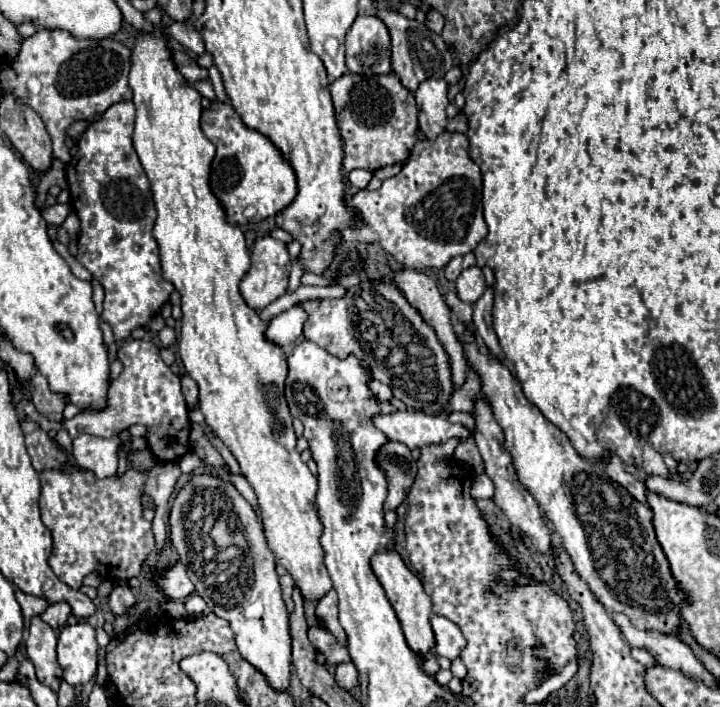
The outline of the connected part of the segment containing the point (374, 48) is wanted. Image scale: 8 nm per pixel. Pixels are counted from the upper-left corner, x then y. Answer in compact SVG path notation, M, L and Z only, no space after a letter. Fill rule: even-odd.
M362 14L354 20L346 34L346 66L354 74L388 74L392 70L390 62L390 34L386 24L374 14Z

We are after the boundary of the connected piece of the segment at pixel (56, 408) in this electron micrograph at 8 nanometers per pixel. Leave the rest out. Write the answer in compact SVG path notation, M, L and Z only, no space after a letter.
M36 372L32 376L32 382L30 382L30 390L32 390L32 404L36 406L36 410L40 414L44 414L50 422L62 422L62 410L66 406L66 400L64 396L52 392L48 388L48 380Z

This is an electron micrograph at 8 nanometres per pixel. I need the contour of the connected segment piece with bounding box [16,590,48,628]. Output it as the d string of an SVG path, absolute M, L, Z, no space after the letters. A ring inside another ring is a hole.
M16 590L16 600L22 608L22 616L24 616L24 624L28 628L28 620L34 616L34 614L42 614L48 606L48 600L42 598L42 596L30 596L22 590Z

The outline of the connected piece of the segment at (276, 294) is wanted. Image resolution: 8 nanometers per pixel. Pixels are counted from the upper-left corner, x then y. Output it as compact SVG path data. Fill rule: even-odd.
M272 236L258 238L252 246L252 268L240 284L246 304L254 310L262 310L280 298L288 288L290 268L292 258L284 242Z

